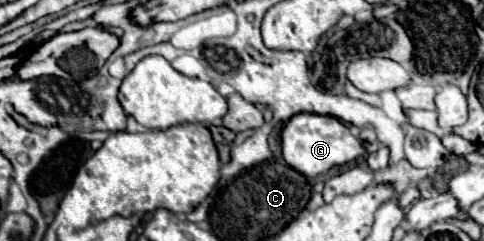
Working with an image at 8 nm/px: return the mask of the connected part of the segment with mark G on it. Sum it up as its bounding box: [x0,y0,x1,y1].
[281,115,367,179]

